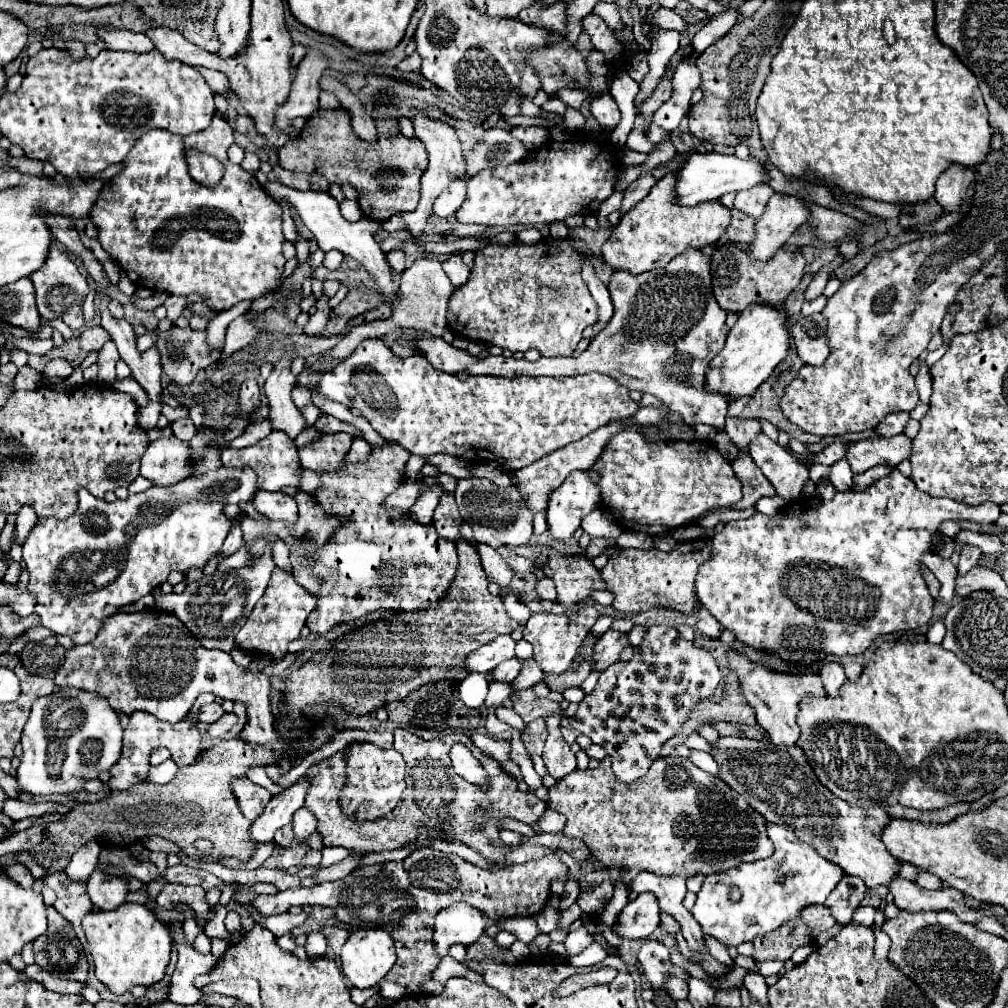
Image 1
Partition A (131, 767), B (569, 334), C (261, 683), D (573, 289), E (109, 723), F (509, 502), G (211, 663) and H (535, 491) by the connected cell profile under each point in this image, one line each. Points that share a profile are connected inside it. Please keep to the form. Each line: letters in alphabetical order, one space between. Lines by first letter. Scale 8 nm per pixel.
A
B D
C G
E
F
H

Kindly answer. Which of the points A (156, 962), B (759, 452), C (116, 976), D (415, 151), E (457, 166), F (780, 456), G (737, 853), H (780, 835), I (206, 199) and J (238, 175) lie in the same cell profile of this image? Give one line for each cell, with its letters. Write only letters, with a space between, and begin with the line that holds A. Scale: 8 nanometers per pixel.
A C
B F
D
E
G
H
I J

